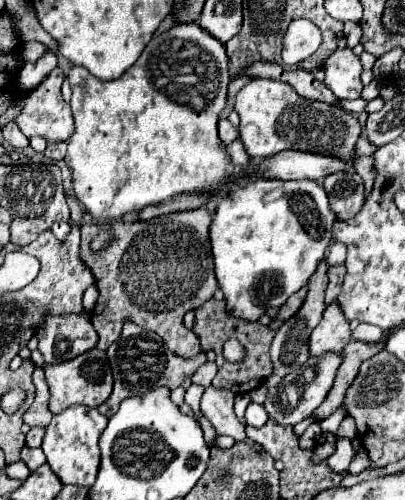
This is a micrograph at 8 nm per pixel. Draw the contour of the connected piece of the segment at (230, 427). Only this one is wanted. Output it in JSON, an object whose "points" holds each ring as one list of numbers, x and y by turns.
{"points":[[207,387,201,397,201,413,213,423,219,435,229,435,235,441,245,441,245,423,233,411,233,391]]}

